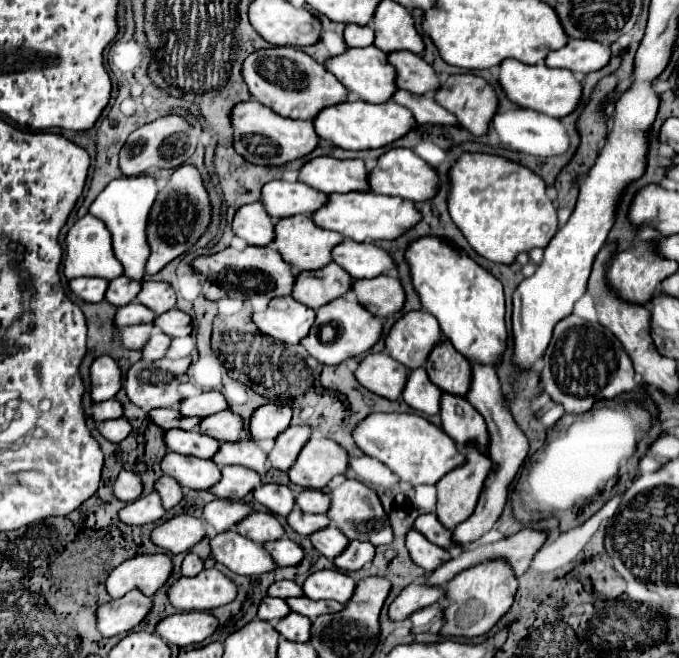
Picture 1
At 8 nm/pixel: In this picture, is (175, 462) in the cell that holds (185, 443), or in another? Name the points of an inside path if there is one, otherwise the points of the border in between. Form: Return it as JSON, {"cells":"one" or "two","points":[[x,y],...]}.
{"cells":"two","points":[[168,452],[174,451],[175,453],[181,453],[181,455],[192,455],[193,457],[198,457],[199,459],[213,460]]}

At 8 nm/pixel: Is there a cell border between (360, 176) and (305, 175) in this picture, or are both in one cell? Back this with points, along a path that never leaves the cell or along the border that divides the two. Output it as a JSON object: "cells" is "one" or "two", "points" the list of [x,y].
{"cells":"one","points":[[352,166]]}

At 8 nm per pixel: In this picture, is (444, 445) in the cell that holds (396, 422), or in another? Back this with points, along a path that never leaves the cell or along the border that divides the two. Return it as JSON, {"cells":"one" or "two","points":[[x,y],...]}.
{"cells":"one","points":[[419,438]]}

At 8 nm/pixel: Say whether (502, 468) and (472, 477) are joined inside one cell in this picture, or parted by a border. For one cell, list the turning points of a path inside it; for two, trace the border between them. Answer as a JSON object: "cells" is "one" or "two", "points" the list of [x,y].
{"cells":"two","points":[[452,530],[457,525],[463,523],[463,521],[469,519],[473,511],[475,511],[485,479],[493,466],[490,456]]}

